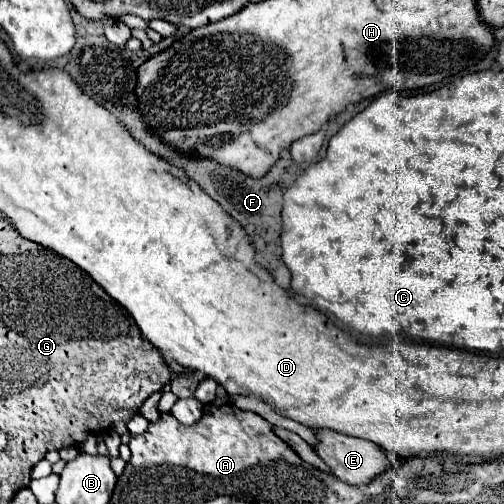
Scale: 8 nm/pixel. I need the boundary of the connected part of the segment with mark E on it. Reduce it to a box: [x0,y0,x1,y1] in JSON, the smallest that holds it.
[314,429,392,485]

